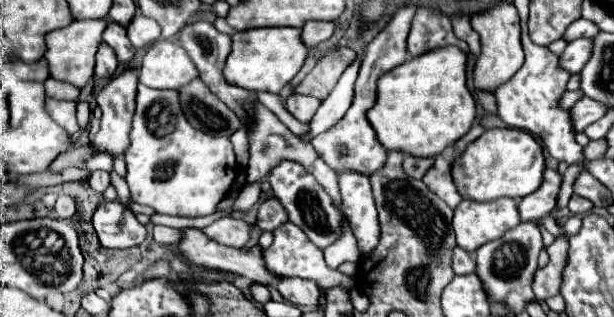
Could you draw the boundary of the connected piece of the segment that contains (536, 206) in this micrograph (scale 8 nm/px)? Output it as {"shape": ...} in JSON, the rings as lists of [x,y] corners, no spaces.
{"shape":[[[547,168],[541,188],[537,192],[525,196],[519,202],[521,220],[523,222],[527,222],[527,220],[533,222],[533,220],[541,220],[543,216],[547,216],[557,206],[557,194],[559,194],[561,182],[563,182],[563,176],[557,170]]]}

